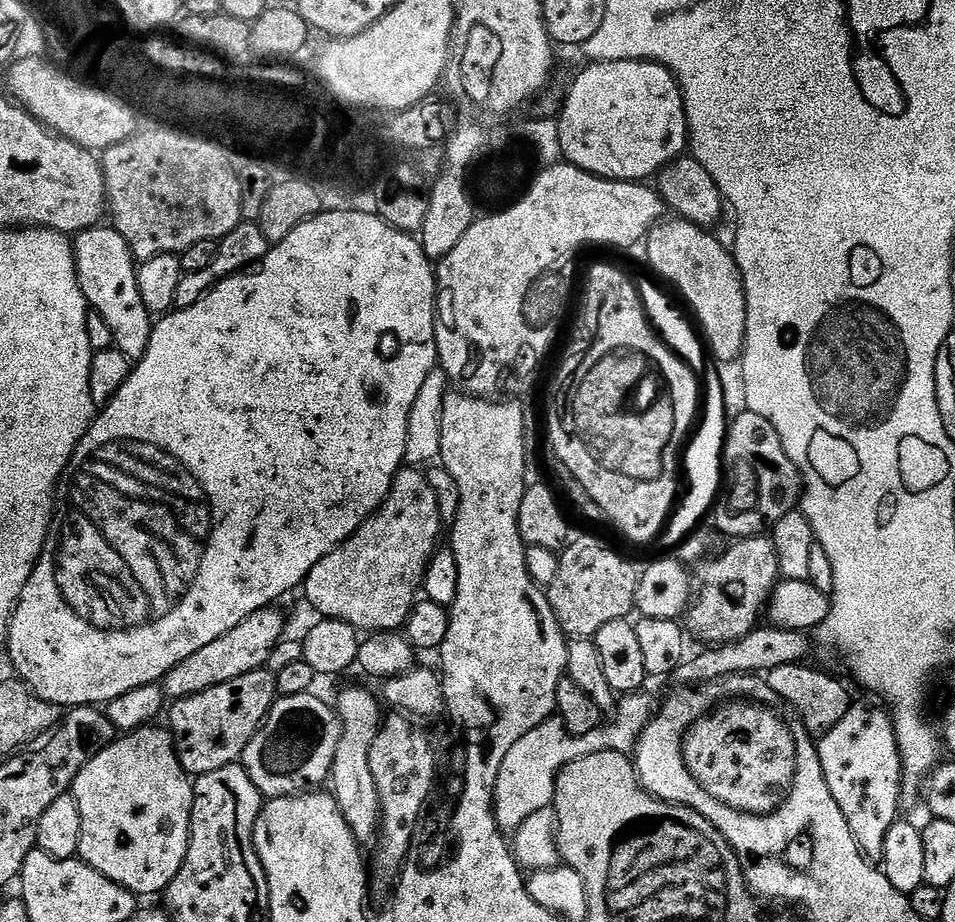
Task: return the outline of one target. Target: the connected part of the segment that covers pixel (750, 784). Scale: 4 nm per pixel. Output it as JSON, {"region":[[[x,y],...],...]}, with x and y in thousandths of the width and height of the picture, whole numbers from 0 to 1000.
{"region":[[[771,757],[747,768],[716,795],[716,825],[743,866],[752,866],[752,870],[774,881],[802,885],[820,872],[829,852],[834,838],[834,806],[829,795],[796,761]]]}

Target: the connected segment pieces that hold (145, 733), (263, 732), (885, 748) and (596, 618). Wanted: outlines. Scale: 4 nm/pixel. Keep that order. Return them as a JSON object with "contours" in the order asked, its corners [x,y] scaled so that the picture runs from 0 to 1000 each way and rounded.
{"contours":[[[[152,787],[135,793],[133,796],[123,797],[126,799],[124,799],[118,807],[111,808],[112,806],[110,806],[104,813],[97,815],[92,825],[86,831],[86,835],[77,844],[77,848],[73,856],[73,862],[80,868],[82,883],[86,887],[86,905],[84,906],[84,923],[82,925],[83,932],[93,937],[98,944],[103,944],[103,948],[115,952],[115,957],[128,961],[143,974],[159,972],[162,967],[168,970],[176,964],[178,957],[186,948],[186,944],[195,931],[197,906],[199,905],[199,896],[201,895],[202,843],[198,842],[197,838],[194,837],[192,831],[186,826],[179,797],[177,797],[171,789],[169,789],[170,791],[163,789],[164,787]]],[[[317,751],[307,755],[294,755],[285,762],[285,769],[272,784],[272,791],[262,800],[255,810],[253,828],[262,839],[266,852],[270,852],[273,864],[288,866],[290,863],[313,863],[315,859],[331,857],[335,850],[348,841],[350,813],[354,811],[356,799],[356,781],[351,771],[339,759],[334,759],[327,751]]],[[[893,762],[883,779],[857,803],[865,852],[869,852],[869,861],[873,861],[877,879],[882,879],[894,913],[898,913],[903,926],[914,935],[924,931],[928,905],[943,884],[942,855],[947,847],[934,779],[921,768],[904,768]]],[[[607,581],[598,587],[585,600],[584,623],[580,631],[573,634],[572,645],[580,666],[584,670],[586,681],[595,692],[623,691],[635,675],[654,671],[663,663],[666,654],[666,637],[670,630],[668,616],[665,616],[653,603],[648,603],[637,590],[631,590],[624,581]]]]}

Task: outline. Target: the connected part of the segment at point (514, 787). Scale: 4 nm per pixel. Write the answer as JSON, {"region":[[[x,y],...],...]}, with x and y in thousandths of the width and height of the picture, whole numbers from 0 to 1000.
{"region":[[[659,751],[646,758],[640,780],[631,782],[618,796],[603,798],[592,791],[585,775],[579,774],[572,783],[565,784],[555,794],[542,800],[526,824],[518,845],[518,879],[519,894],[525,901],[537,903],[547,892],[559,883],[559,879],[572,877],[579,873],[582,862],[582,844],[584,837],[598,825],[616,821],[618,818],[645,816],[653,819],[663,817],[666,807],[676,787],[684,780],[689,767],[689,757],[679,751]]]}

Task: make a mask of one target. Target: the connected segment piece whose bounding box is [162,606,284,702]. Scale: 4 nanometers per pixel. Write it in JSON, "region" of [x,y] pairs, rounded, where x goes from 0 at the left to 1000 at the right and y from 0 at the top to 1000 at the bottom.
{"region":[[[282,657],[262,666],[262,670],[249,675],[249,679],[232,688],[232,692],[224,692],[224,696],[212,701],[212,705],[199,709],[199,714],[191,714],[186,722],[172,732],[170,749],[173,756],[183,761],[196,755],[212,753],[212,748],[220,748],[220,744],[225,742],[253,735],[253,731],[273,728],[280,721],[276,719],[284,714],[289,697],[297,690],[297,668],[291,661]]]}

